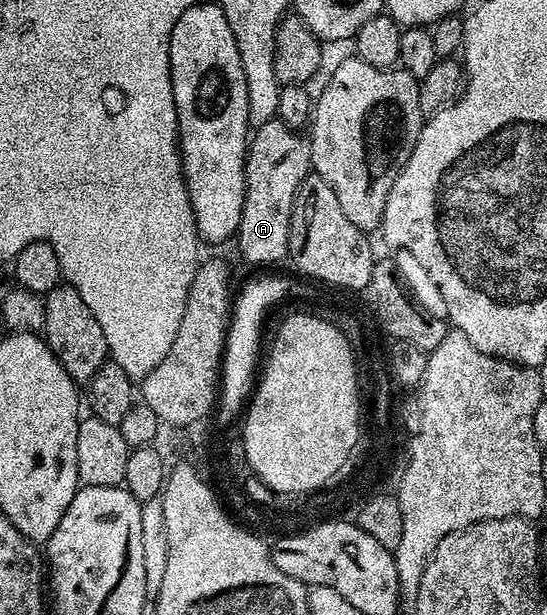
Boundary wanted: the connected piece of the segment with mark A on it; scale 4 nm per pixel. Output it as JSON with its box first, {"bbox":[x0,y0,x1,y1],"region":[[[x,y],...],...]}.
{"bbox":[237,119,311,265],"region":[[[278,119],[258,126],[259,133],[250,138],[245,167],[245,199],[237,234],[239,253],[251,265],[271,265],[288,256],[289,223],[297,187],[311,167],[311,142],[302,132],[292,131]]]}

